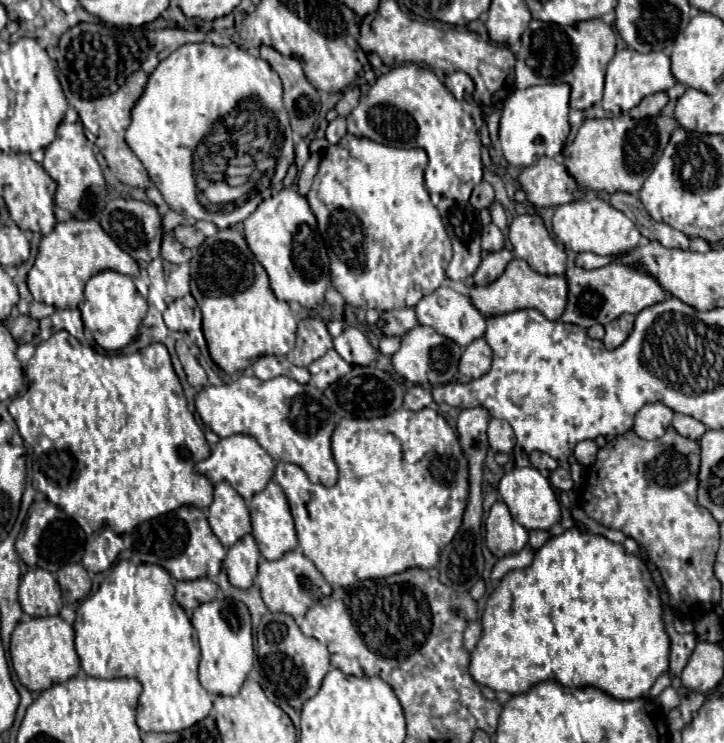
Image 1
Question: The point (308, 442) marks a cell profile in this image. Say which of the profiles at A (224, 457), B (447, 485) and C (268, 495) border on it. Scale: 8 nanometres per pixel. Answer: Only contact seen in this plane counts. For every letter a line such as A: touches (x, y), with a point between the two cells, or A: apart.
A: touches (255, 440)
B: touches (333, 460)
C: apart

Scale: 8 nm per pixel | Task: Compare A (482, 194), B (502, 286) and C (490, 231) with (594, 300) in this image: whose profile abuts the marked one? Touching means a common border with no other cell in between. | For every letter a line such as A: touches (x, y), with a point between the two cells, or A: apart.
A: apart
B: touches (567, 296)
C: apart

